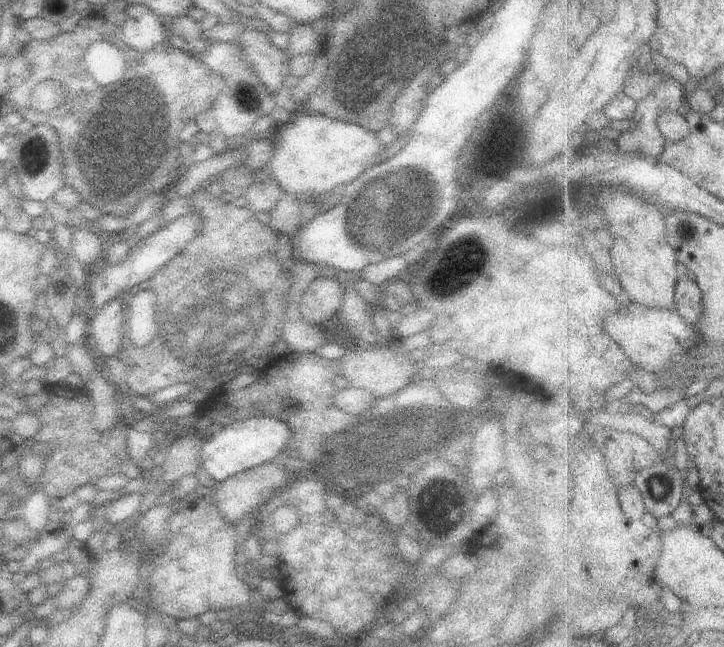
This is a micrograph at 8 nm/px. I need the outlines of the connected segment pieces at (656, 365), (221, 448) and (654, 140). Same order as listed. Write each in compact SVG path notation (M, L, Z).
M628 304L626 308L610 314L606 320L606 330L620 346L624 346L624 350L638 366L652 372L666 370L674 358L684 352L684 348L688 350L696 344L696 340L700 340L694 326L688 324L688 320L684 320L678 312L652 310L640 304Z
M244 418L228 424L217 433L208 433L199 452L201 468L216 482L224 482L228 476L238 472L250 470L269 463L284 456L288 438L290 438L288 424L274 420L274 418Z
M675 78L667 79L664 83L657 88L650 97L645 98L638 105L636 111L636 126L632 130L628 130L626 134L621 134L615 147L622 153L628 154L641 154L646 156L657 156L661 154L667 148L667 139L664 138L664 133L661 124L661 117L666 110L676 111L680 110L684 106L684 99L688 94L685 91L684 85L680 84Z

